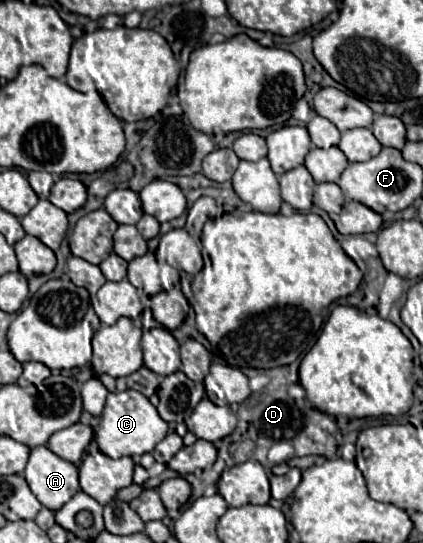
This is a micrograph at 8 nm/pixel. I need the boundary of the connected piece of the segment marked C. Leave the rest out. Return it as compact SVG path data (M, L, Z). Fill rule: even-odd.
M114 391L108 393L102 417L100 417L100 427L96 431L96 445L102 453L106 453L112 459L124 457L124 455L144 455L150 453L158 441L162 441L168 433L166 421L158 415L156 407L138 391Z

